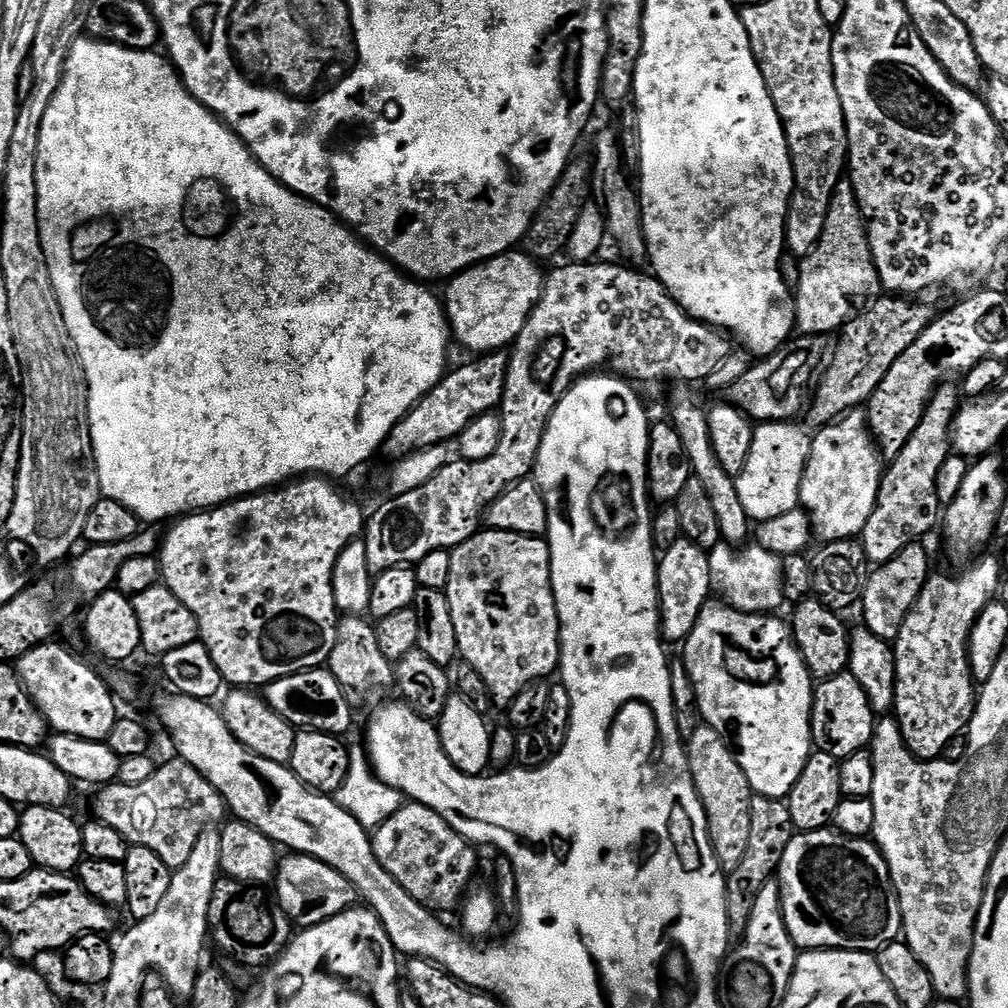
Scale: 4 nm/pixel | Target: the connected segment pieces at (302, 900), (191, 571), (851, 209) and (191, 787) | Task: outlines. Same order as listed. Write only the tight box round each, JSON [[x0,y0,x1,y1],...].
[[274,854,358,928],[158,476,366,690],[794,178,881,338],[95,758,226,870]]

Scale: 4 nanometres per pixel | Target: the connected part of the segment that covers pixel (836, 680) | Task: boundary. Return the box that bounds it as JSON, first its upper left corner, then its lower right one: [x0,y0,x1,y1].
[812,672,877,761]

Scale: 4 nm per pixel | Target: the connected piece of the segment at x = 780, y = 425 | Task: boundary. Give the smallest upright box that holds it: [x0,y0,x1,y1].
[735,421,812,522]

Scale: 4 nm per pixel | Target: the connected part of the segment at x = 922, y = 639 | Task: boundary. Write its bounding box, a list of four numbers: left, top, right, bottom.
[894,554,1000,760]

